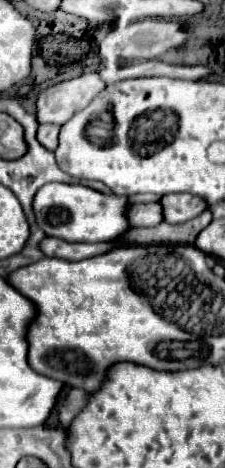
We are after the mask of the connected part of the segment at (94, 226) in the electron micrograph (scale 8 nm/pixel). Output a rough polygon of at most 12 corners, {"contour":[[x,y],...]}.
{"contour":[[43,185],[33,197],[45,235],[115,241],[127,197],[85,185]]}

